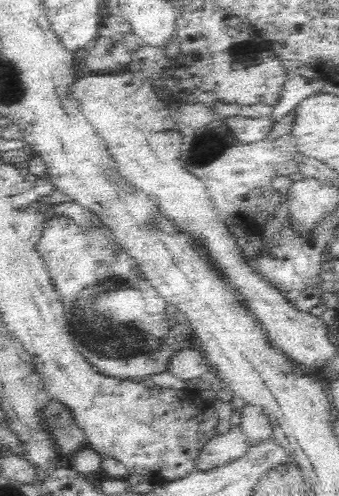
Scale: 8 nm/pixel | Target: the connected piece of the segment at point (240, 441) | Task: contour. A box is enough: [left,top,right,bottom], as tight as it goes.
[196,425,252,471]

